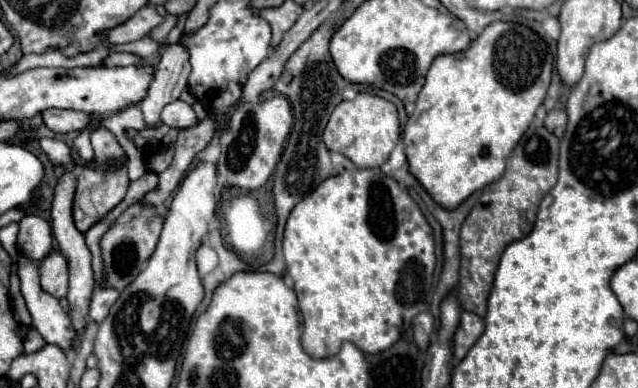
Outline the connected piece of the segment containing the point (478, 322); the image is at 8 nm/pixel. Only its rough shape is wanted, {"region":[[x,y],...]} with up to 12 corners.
{"region":[[463,311],[453,335],[453,355],[461,361],[483,333],[483,319]]}

